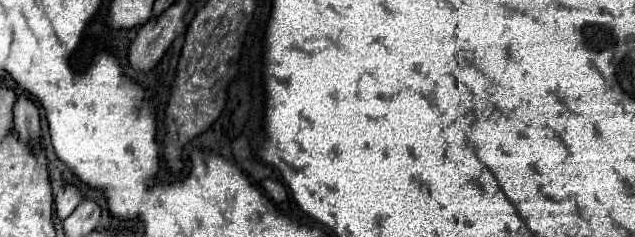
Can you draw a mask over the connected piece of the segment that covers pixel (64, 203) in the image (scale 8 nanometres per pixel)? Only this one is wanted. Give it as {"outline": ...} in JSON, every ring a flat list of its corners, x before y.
{"outline":[[67,185,63,191,59,191,57,199,55,199,55,209,57,209,57,217,63,221,65,217,69,217,69,213,73,213,73,209,79,205,81,195,75,187]]}

